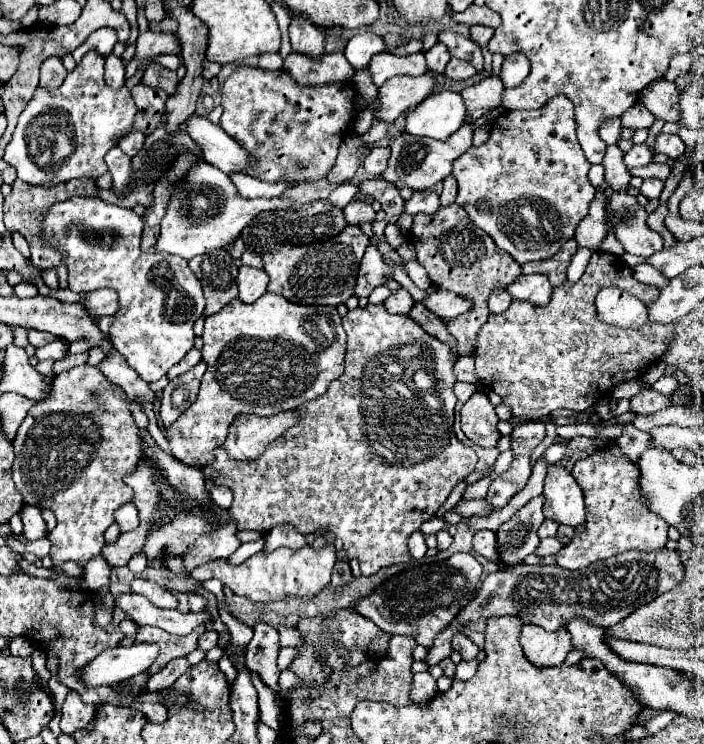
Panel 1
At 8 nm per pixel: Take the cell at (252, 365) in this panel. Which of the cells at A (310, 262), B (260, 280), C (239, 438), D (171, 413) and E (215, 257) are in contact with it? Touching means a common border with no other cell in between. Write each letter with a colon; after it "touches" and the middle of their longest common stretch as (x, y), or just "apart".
A: touches (300, 303)
B: touches (253, 301)
C: touches (253, 413)
D: touches (196, 396)
E: touches (222, 308)

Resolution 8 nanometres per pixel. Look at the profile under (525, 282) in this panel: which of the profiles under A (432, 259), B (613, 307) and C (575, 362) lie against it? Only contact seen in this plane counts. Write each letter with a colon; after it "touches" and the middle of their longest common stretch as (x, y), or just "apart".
A: touches (514, 280)
B: apart
C: touches (534, 304)

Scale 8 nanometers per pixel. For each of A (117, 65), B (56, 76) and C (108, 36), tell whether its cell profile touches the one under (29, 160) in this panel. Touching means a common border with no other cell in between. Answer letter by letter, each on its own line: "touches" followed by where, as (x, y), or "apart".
A: touches (105, 81)
B: touches (54, 88)
C: touches (89, 52)

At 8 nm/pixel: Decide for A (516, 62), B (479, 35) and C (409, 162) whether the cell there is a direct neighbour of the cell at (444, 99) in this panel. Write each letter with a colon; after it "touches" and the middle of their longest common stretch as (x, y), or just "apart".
A: apart
B: apart
C: touches (433, 137)

